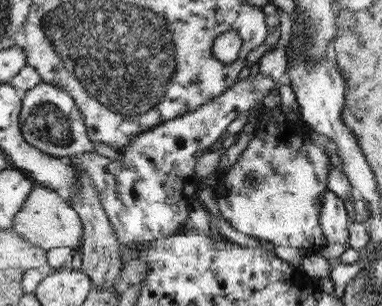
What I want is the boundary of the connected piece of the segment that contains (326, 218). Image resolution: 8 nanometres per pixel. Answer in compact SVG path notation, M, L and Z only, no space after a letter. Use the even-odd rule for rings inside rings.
M331 190L325 191L322 207L322 228L327 244L342 243L349 247L350 221L344 202Z

